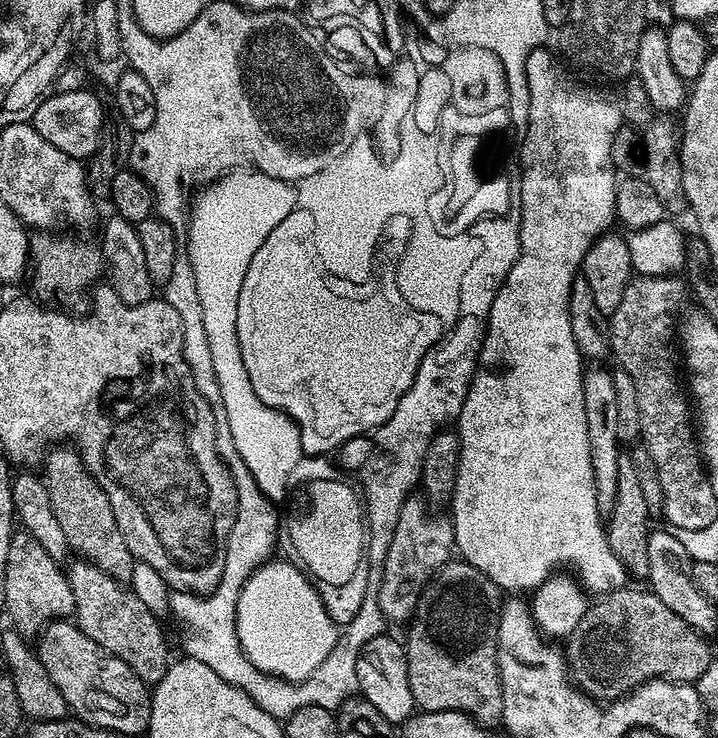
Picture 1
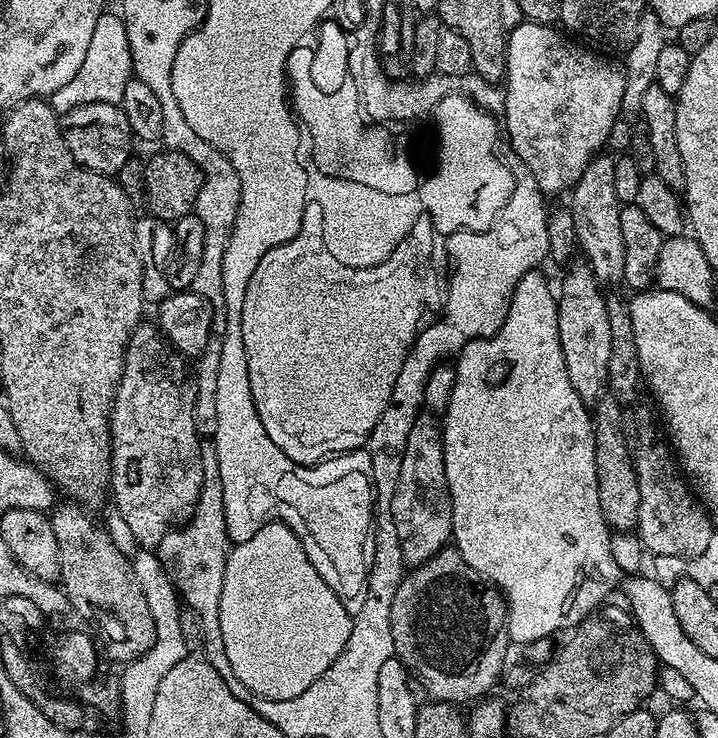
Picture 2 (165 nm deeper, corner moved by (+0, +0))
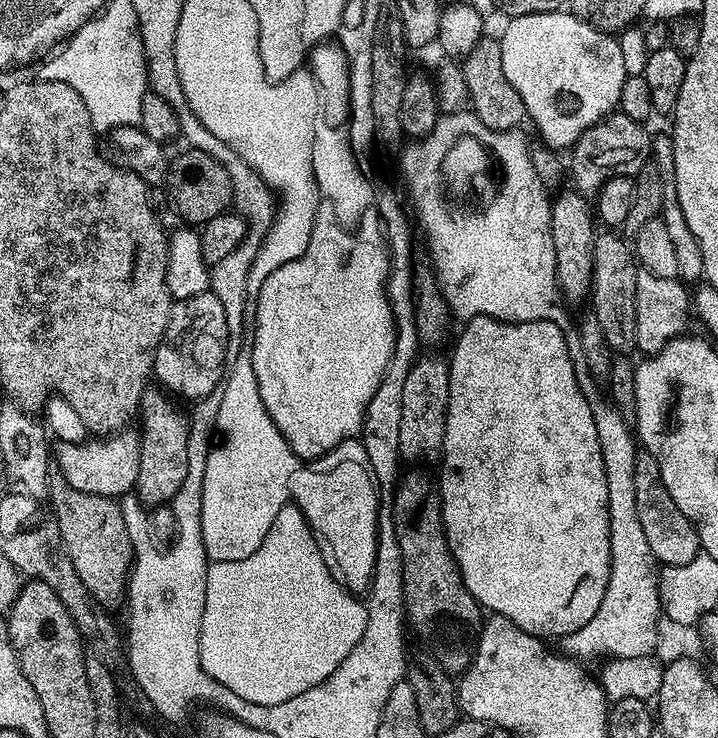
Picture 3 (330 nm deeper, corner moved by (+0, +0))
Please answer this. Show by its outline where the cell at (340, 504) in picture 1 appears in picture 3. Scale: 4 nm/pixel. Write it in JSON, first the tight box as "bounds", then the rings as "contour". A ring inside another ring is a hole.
{"bounds":[288,439,380,594],"contour":[[[359,439],[347,440],[345,444],[327,452],[303,466],[292,469],[288,494],[291,503],[300,507],[314,538],[318,542],[318,550],[322,550],[322,558],[334,577],[346,591],[353,594],[364,594],[372,582],[372,571],[376,561],[376,519],[380,509],[378,488],[375,484],[370,466],[370,458],[366,458],[366,450]]]}

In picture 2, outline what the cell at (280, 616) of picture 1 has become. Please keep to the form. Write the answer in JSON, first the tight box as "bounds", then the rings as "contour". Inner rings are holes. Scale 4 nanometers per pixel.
{"bounds":[218,518,354,701],"contour":[[[280,518],[269,519],[254,538],[235,545],[225,562],[218,622],[234,678],[238,678],[246,690],[274,701],[302,694],[302,690],[313,684],[336,661],[338,654],[342,654],[354,619],[348,608],[349,605],[322,582],[322,574],[318,574],[310,558],[306,558],[306,550],[291,524]]]}

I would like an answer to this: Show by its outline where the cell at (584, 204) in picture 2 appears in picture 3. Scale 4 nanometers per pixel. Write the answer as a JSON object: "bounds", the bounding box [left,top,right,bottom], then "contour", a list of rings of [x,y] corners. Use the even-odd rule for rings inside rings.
{"bounds":[570,110,654,198],"contour":[[[617,110],[611,116],[598,121],[590,130],[586,130],[570,149],[570,180],[577,192],[583,192],[585,196],[592,198],[599,192],[600,187],[610,177],[627,173],[649,163],[654,140],[648,132],[632,116],[627,116],[624,110]]]}

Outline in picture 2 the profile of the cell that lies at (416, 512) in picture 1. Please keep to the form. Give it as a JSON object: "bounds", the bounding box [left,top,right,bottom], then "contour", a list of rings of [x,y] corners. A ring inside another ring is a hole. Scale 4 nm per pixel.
{"bounds":[390,410,452,565],"contour":[[[427,410],[421,411],[414,426],[410,426],[398,486],[394,486],[394,502],[390,502],[390,514],[394,514],[394,527],[398,529],[398,542],[402,542],[405,565],[426,562],[452,540],[452,499],[446,482],[444,433],[441,421]]]}

